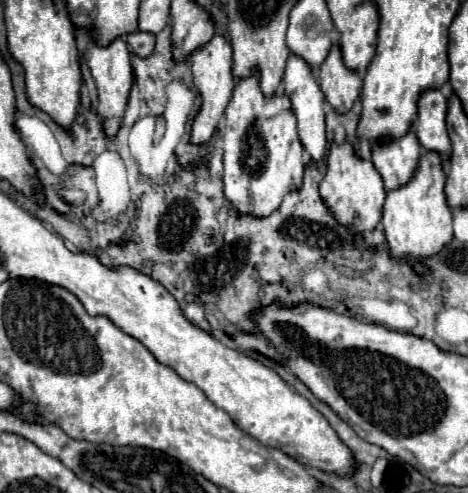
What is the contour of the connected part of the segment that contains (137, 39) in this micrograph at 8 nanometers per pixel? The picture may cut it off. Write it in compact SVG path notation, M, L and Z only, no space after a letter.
M140 30L130 32L126 34L126 42L138 56L148 56L154 50L154 36L150 32L140 32Z

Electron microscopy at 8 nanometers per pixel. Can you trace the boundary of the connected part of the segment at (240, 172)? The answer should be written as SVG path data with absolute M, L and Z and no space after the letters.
M258 70L248 78L240 78L234 86L232 100L226 106L222 120L222 138L224 138L224 194L236 206L238 212L248 212L256 216L268 216L276 210L288 188L300 188L304 172L304 146L298 138L296 116L292 114L292 102L286 94L264 96L258 82Z

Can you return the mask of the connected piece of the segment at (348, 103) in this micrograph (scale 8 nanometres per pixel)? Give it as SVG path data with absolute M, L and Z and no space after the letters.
M332 44L326 60L320 66L318 76L320 88L328 104L334 106L338 112L348 112L360 94L362 80L356 74L356 70L344 64L342 50L338 44Z

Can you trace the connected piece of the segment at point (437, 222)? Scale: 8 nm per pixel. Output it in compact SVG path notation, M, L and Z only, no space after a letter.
M424 152L418 158L418 168L408 184L394 188L386 194L382 226L390 244L390 254L406 258L414 264L416 272L426 272L424 264L416 264L418 256L438 254L452 240L452 210L446 200L446 174L438 152Z

